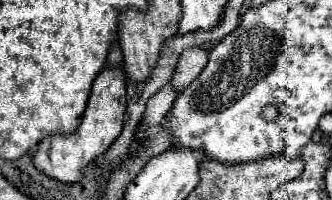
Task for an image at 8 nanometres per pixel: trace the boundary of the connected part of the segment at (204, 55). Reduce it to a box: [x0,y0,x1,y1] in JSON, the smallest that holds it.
[170,46,208,92]

